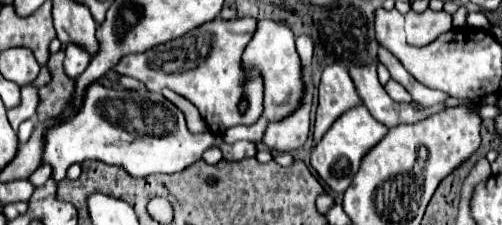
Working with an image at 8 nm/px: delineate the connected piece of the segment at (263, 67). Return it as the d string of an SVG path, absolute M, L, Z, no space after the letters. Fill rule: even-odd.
M270 19L258 21L256 31L252 35L252 41L248 43L248 47L242 55L242 67L250 69L250 71L258 71L264 79L264 113L260 115L260 119L254 125L228 129L222 135L222 139L230 145L236 143L236 141L242 141L242 139L260 143L266 125L270 121L278 121L280 117L286 117L288 113L292 113L292 109L296 109L296 105L300 105L300 97L304 93L300 57L298 57L296 47L294 47L294 33L282 23L276 23L276 21L270 21Z

